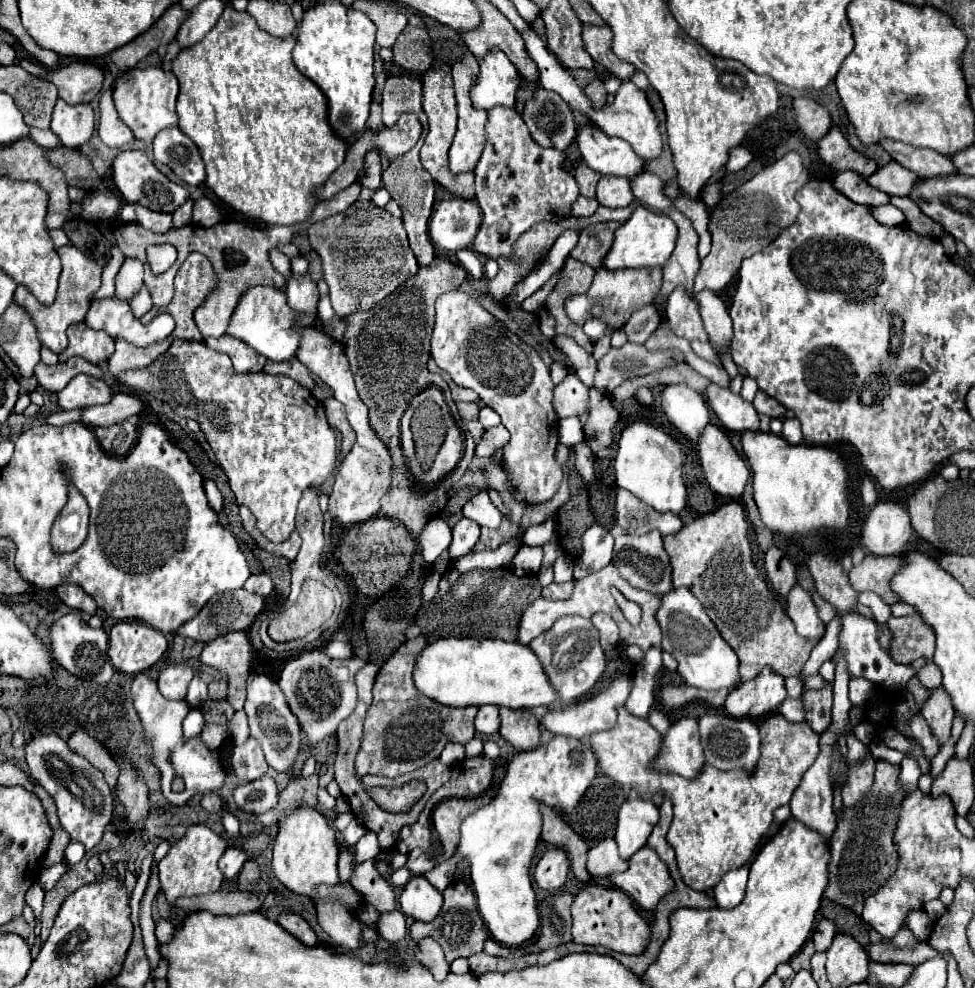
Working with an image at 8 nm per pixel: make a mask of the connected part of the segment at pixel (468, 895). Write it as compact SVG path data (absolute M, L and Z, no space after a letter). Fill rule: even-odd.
M454 882L444 890L444 906L440 910L440 914L436 916L434 922L430 924L422 924L422 922L414 922L410 926L410 936L412 940L420 942L422 938L430 936L436 938L440 942L440 946L444 948L446 960L452 964L456 958L468 958L480 950L484 950L484 942L490 938L486 924L482 922L480 912L476 910L476 896L474 890L464 884L464 882Z

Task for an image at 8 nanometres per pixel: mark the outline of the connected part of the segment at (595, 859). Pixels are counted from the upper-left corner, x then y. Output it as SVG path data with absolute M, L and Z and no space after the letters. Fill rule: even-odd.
M606 838L598 842L588 852L588 872L592 876L610 876L614 872L624 872L626 868L628 868L628 860L620 858L614 838Z

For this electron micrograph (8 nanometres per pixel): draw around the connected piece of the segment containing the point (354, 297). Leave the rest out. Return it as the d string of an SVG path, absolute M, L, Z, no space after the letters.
M356 200L344 212L314 222L308 228L308 236L312 248L322 258L332 308L340 318L374 308L418 272L418 262L410 250L402 220L370 200Z

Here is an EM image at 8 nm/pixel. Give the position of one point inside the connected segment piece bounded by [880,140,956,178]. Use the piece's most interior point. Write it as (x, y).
(922, 161)

